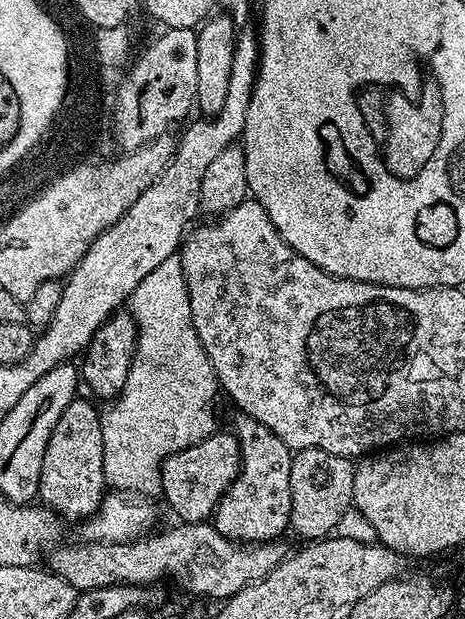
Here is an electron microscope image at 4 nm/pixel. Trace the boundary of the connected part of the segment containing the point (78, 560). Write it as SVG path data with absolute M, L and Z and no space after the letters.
M178 523L175 529L166 529L163 533L151 532L137 541L112 545L109 543L85 543L72 547L54 547L49 550L49 572L64 579L73 589L89 591L92 589L113 589L116 585L137 585L139 587L157 586L157 581L171 577L182 589L195 593L198 597L219 597L225 599L236 595L244 587L264 579L280 562L286 560L288 549L278 541L268 541L261 545L248 545L230 541L210 523Z

